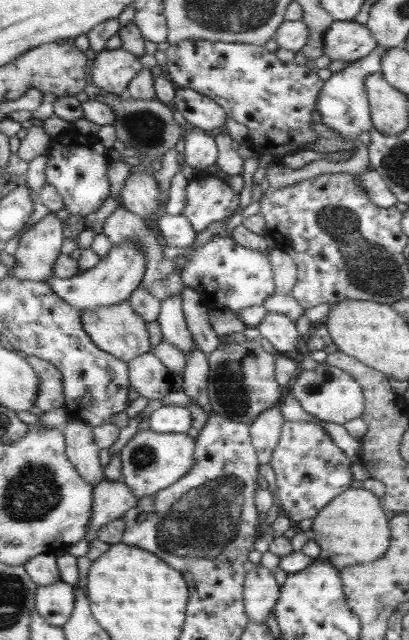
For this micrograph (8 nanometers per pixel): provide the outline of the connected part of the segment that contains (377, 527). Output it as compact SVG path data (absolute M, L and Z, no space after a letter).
M350 488L320 510L313 519L310 531L312 539L321 548L318 559L341 571L347 567L369 564L384 557L391 544L388 524L386 508L381 499L363 488Z

